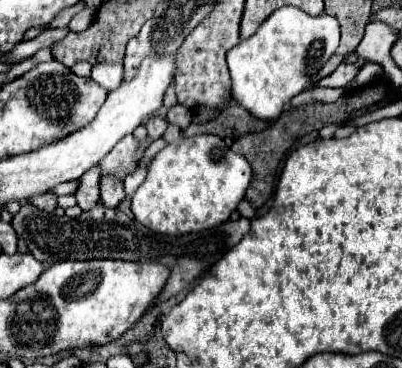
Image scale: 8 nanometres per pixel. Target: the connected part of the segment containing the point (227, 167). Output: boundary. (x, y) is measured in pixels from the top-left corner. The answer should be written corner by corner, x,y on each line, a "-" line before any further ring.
217,135
181,137
163,147
131,199
135,221
153,233
187,235
213,229
229,219
251,185
249,161
231,151

